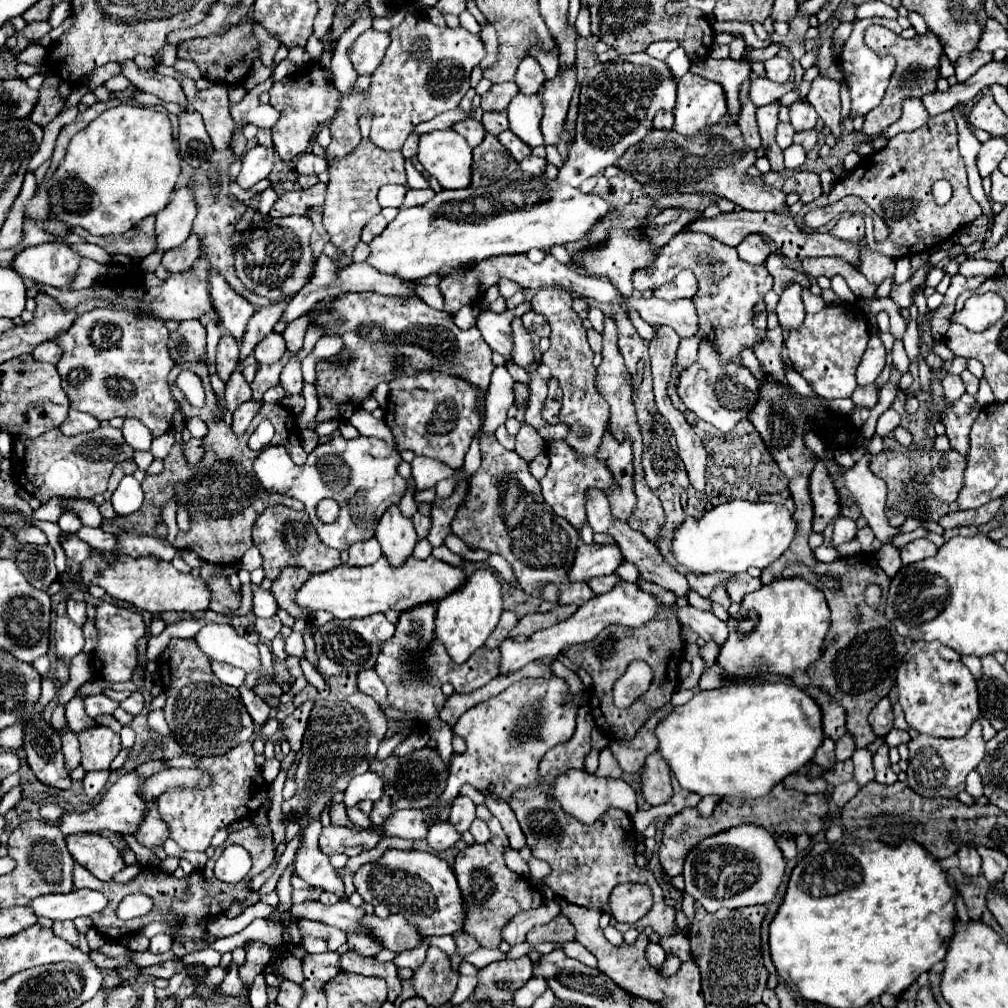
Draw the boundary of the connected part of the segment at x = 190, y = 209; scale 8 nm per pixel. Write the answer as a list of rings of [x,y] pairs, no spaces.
[[[182,187],[174,193],[172,201],[160,213],[156,213],[156,253],[182,245],[192,231],[194,217],[194,191],[190,187]]]

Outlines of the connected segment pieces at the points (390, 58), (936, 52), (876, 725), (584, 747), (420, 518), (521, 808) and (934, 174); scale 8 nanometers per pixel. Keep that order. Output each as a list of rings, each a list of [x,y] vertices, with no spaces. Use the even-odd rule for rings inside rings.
[[[410,13],[400,27],[390,31],[390,39],[392,43],[380,67],[372,73],[364,109],[374,113],[372,141],[376,141],[380,149],[396,151],[402,149],[406,137],[418,123],[458,107],[470,89],[470,71],[484,59],[486,49],[484,43],[464,27],[438,27],[420,13]]]
[[[870,25],[866,29],[866,45],[870,49],[874,49],[878,55],[892,55],[896,59],[896,69],[894,69],[894,75],[890,79],[890,85],[886,89],[882,103],[864,117],[862,131],[868,135],[880,135],[892,123],[896,123],[900,119],[904,99],[908,99],[908,97],[922,99],[926,93],[936,91],[936,81],[940,79],[940,57],[944,51],[942,51],[940,39],[932,31],[926,31],[924,35],[916,35],[914,39],[904,39],[904,37],[896,35],[894,31],[880,27],[880,25]]]
[[[884,697],[884,701],[880,701],[880,705],[876,705],[870,713],[870,725],[872,725],[872,731],[876,735],[886,735],[890,729],[892,729],[892,721],[894,721],[894,715],[892,715],[892,707],[890,707],[890,701],[888,697]]]
[[[584,705],[578,709],[578,729],[572,741],[552,747],[540,761],[540,773],[544,781],[564,773],[566,769],[580,769],[584,757],[590,753],[590,733],[594,729],[594,719],[590,709]]]
[[[416,513],[416,515],[412,517],[412,521],[414,521],[414,527],[416,527],[418,537],[426,537],[426,535],[428,535],[428,531],[430,531],[430,527],[432,527],[432,519],[430,519],[428,515]]]
[[[532,789],[532,793],[516,793],[516,797],[510,801],[510,807],[512,807],[512,811],[518,817],[518,823],[520,823],[522,831],[524,831],[524,835],[528,839],[528,847],[532,849],[532,855],[536,859],[544,859],[552,867],[552,873],[546,877],[544,883],[556,895],[560,895],[568,903],[584,905],[584,907],[592,907],[592,909],[602,909],[604,911],[606,909],[606,899],[608,899],[610,891],[616,885],[620,885],[620,883],[646,883],[652,889],[654,905],[644,915],[642,923],[634,923],[628,925],[628,927],[634,927],[634,929],[652,927],[660,935],[666,935],[672,929],[672,925],[674,925],[674,913],[676,913],[674,907],[666,905],[664,891],[658,885],[658,881],[654,879],[652,871],[640,869],[636,865],[636,861],[634,861],[634,857],[636,857],[636,829],[634,829],[634,825],[632,825],[632,821],[628,817],[628,813],[624,813],[620,809],[608,809],[594,825],[584,825],[584,823],[578,823],[568,813],[560,813],[560,807],[542,789]]]
[[[952,111],[930,117],[930,121],[912,131],[912,133],[898,133],[888,141],[888,145],[882,151],[870,153],[864,157],[864,161],[850,171],[844,179],[834,183],[830,195],[822,195],[814,199],[812,203],[806,203],[804,209],[794,217],[796,225],[807,233],[823,233],[825,227],[812,229],[804,225],[804,215],[810,209],[828,205],[832,201],[838,201],[846,195],[858,195],[862,197],[876,215],[880,215],[888,227],[890,237],[886,243],[878,243],[872,236],[867,236],[867,249],[884,253],[892,259],[916,255],[922,251],[928,251],[934,245],[944,243],[962,223],[968,223],[982,215],[978,203],[972,199],[968,191],[968,179],[966,179],[966,167],[958,153],[958,131],[954,123]],[[938,179],[946,179],[952,185],[952,199],[946,205],[936,205],[932,199],[932,183]]]

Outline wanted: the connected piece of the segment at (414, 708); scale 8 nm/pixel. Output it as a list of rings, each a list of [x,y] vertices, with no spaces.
[[[424,603],[416,605],[408,611],[402,611],[396,621],[396,633],[382,645],[380,655],[376,659],[374,671],[384,681],[388,689],[388,701],[404,713],[416,713],[416,723],[420,727],[426,727],[430,721],[440,717],[440,709],[446,703],[446,695],[438,685],[430,683],[430,671],[420,665],[420,653],[426,653],[434,641],[438,641],[438,635],[434,631],[436,621],[436,603]]]

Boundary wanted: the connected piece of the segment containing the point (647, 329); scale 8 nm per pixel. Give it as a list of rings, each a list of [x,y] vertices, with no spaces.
[[[628,311],[628,317],[632,319],[632,323],[634,323],[636,331],[642,335],[642,339],[650,341],[650,339],[654,339],[654,337],[656,337],[656,329],[654,329],[652,325],[648,325],[644,319],[640,319],[640,315],[638,315],[636,311]]]

